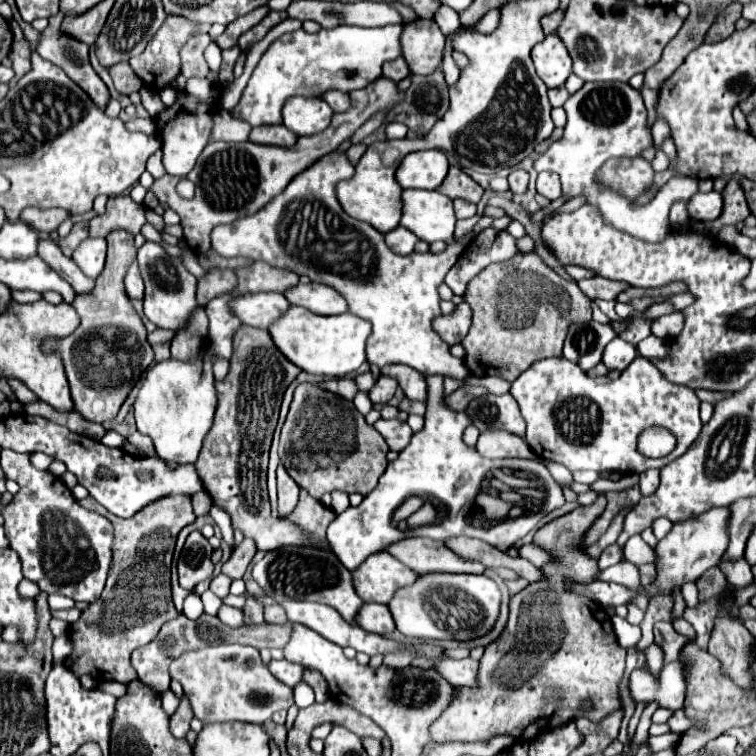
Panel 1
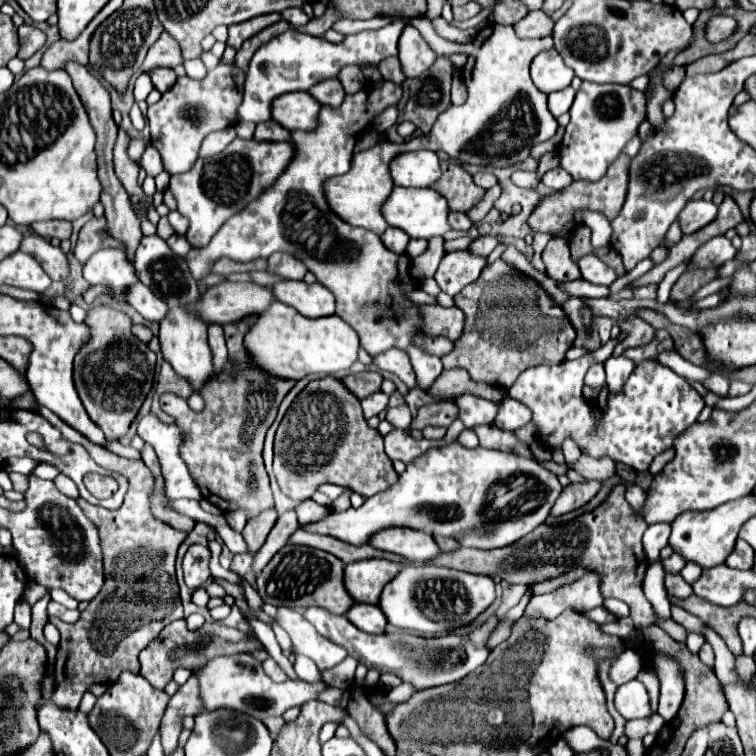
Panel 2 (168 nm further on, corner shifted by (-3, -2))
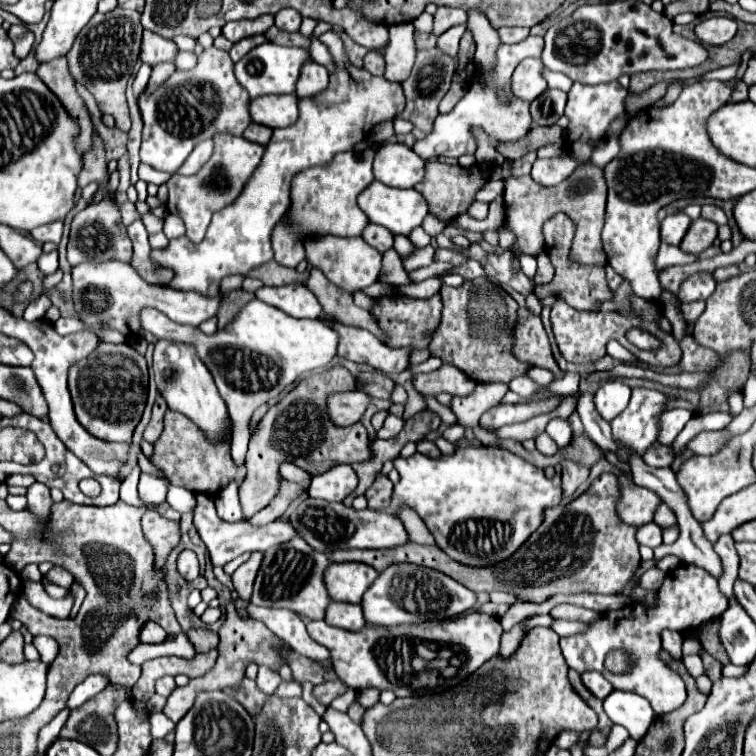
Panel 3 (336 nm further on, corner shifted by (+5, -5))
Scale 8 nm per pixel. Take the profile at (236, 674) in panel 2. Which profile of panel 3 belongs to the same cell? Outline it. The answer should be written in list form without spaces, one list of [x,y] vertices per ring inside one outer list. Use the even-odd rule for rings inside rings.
[[[324,681],[322,685],[316,685],[314,687],[314,697],[324,703],[324,705],[330,705],[338,695],[346,693],[346,685],[342,681]]]

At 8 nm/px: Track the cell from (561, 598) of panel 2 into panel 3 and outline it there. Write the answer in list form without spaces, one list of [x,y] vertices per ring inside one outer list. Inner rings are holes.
[[[514,625],[512,631],[504,633],[504,635],[502,635],[502,645],[500,645],[500,657],[502,657],[502,659],[512,657],[512,653],[520,647],[522,637],[524,637],[524,633],[522,633],[522,625]]]

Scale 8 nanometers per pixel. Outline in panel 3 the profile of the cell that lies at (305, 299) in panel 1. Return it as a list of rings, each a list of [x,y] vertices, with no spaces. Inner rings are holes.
[[[296,283],[282,287],[260,287],[256,297],[298,319],[318,319],[322,315],[322,305],[306,285]]]

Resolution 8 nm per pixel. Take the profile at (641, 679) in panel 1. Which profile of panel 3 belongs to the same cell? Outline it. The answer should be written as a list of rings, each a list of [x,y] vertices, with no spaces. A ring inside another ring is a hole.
[[[612,691],[604,699],[604,711],[612,719],[612,723],[622,725],[636,741],[644,737],[656,719],[656,713],[650,703],[644,697],[630,691]]]

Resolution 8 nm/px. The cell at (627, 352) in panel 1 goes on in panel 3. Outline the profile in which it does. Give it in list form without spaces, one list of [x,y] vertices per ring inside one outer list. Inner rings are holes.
[[[620,379],[604,381],[602,387],[598,387],[598,391],[594,393],[596,411],[606,421],[618,417],[618,413],[622,413],[624,407],[628,407],[628,401],[630,401],[630,387],[624,385]]]

